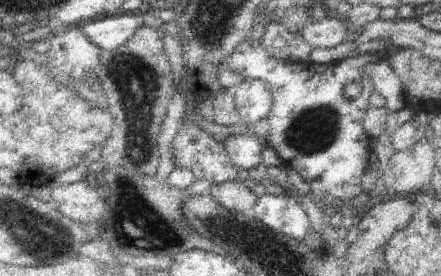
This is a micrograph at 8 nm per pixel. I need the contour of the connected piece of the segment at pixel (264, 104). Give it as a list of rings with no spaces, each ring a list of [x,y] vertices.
[[[246,78],[236,91],[235,104],[241,115],[238,124],[254,125],[270,113],[273,95],[264,81]]]

